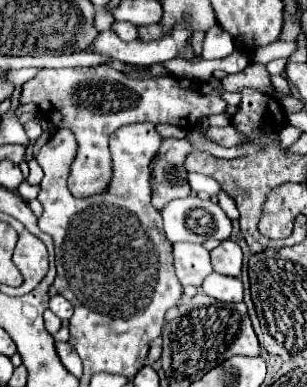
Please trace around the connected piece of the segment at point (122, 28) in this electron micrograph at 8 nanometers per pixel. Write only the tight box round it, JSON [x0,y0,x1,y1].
[112,23,138,43]

